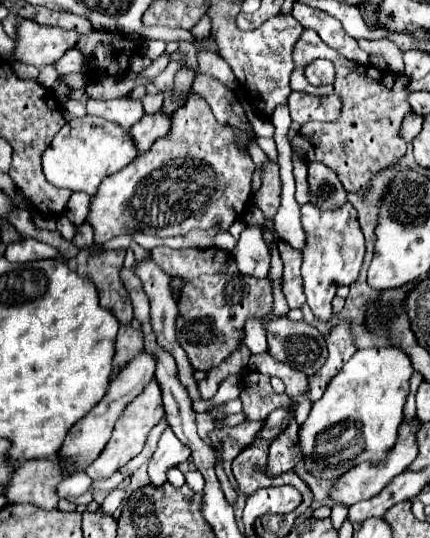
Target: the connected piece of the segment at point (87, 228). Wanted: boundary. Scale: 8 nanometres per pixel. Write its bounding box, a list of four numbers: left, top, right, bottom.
[73,221,94,249]

